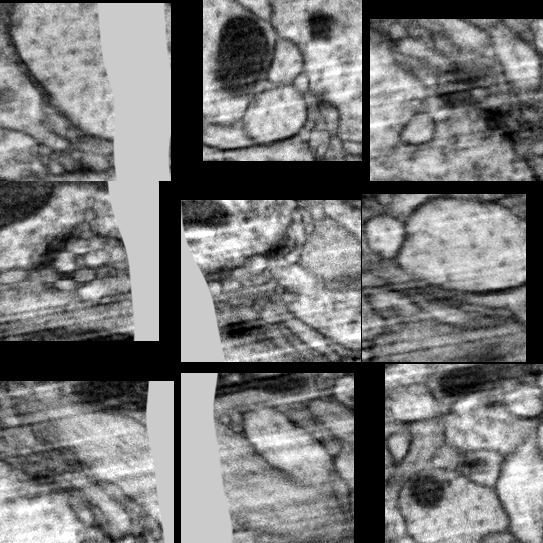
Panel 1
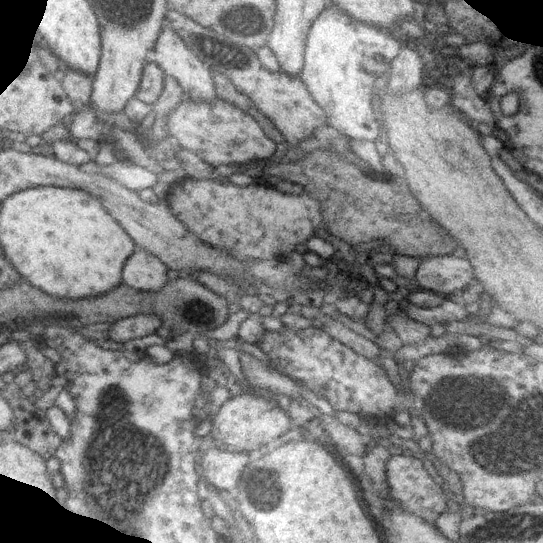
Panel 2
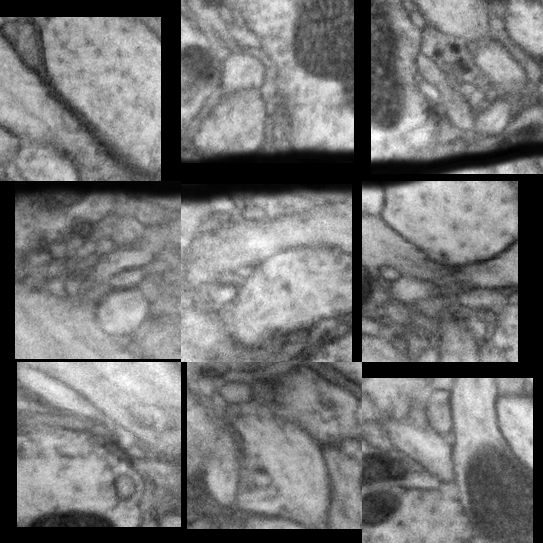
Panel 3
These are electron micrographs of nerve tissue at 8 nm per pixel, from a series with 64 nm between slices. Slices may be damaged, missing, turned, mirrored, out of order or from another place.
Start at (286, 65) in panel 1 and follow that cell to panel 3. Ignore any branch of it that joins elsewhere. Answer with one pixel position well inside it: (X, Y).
(241, 71)

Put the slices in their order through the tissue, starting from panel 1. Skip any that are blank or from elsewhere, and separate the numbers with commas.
1, 2, 3

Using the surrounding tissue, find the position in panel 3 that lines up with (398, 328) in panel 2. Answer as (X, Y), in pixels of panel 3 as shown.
(146, 233)

